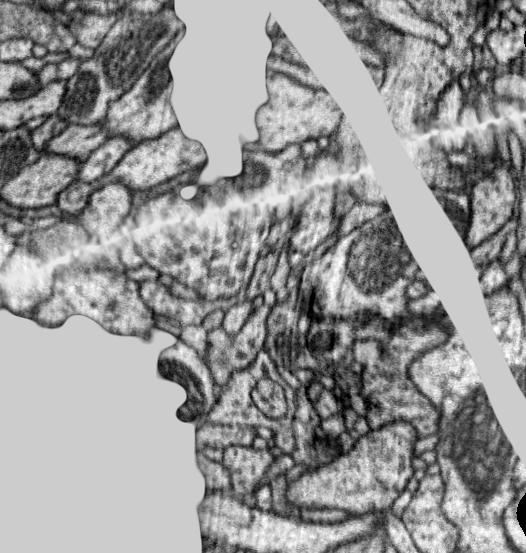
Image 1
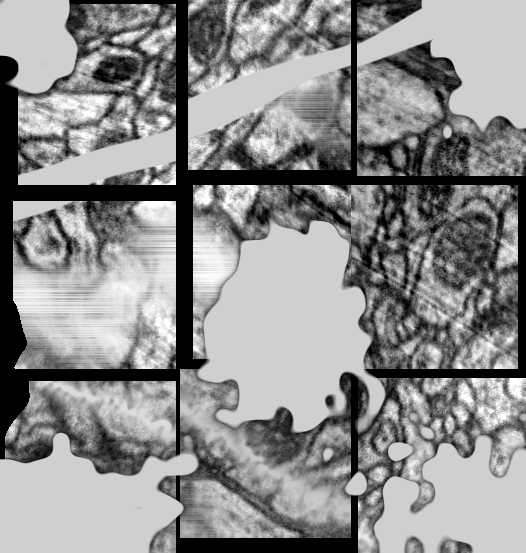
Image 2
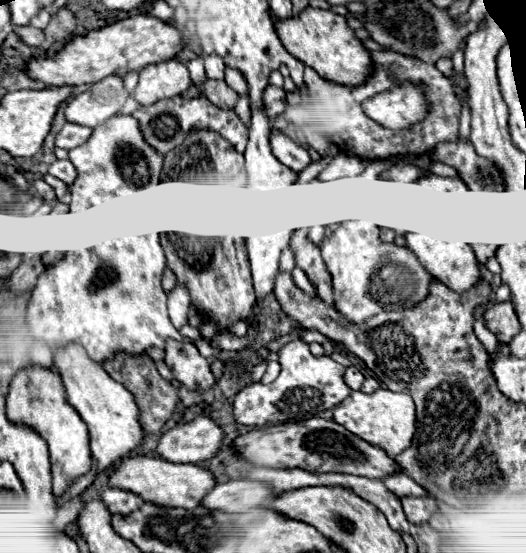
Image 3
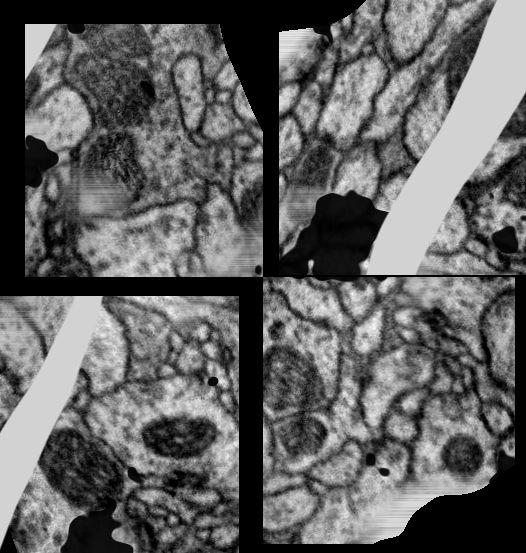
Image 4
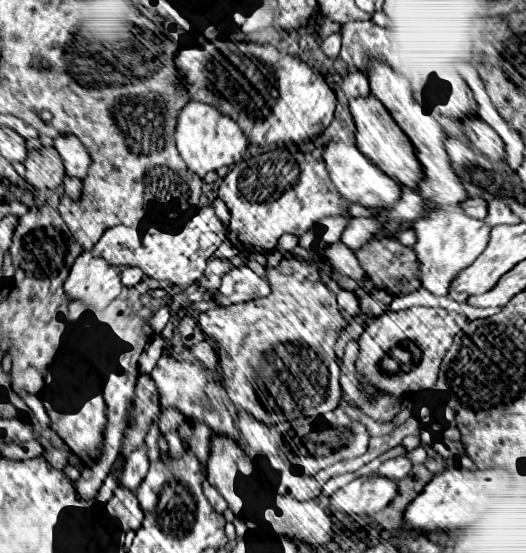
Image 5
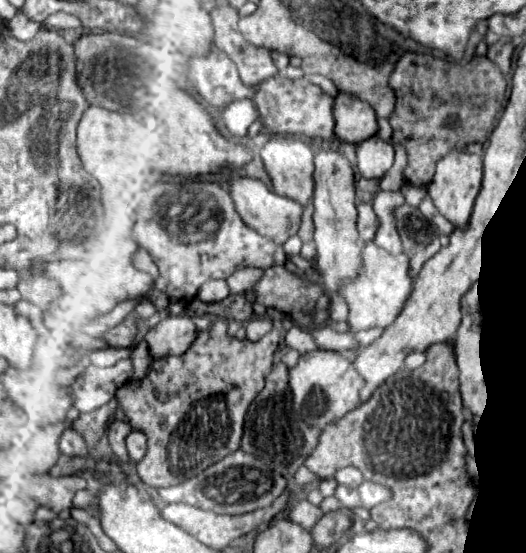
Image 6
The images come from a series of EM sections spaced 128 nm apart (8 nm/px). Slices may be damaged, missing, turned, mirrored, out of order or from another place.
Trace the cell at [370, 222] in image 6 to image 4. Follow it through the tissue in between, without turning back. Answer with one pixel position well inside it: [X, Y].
[287, 365]

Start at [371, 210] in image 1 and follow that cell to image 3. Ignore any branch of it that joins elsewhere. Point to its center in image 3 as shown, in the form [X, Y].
[310, 259]

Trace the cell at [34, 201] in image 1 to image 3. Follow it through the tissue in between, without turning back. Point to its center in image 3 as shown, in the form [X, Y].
[169, 484]

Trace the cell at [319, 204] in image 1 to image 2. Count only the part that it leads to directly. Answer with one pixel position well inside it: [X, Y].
[395, 265]

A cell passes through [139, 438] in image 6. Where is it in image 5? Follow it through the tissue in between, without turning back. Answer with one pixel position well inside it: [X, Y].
[202, 352]

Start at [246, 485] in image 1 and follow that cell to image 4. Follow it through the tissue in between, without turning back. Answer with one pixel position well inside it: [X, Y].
[340, 471]

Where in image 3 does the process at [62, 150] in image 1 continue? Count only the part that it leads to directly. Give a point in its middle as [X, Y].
[246, 496]

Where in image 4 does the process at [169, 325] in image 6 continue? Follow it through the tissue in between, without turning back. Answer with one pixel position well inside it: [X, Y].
[312, 303]

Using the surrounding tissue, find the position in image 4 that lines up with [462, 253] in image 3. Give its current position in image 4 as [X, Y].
[231, 202]

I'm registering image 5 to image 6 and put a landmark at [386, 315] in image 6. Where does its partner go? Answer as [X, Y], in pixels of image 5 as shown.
[485, 276]

